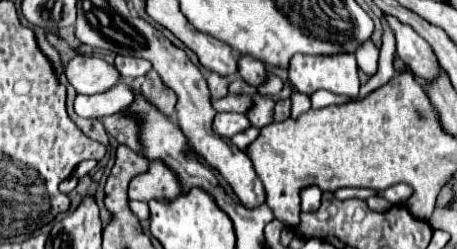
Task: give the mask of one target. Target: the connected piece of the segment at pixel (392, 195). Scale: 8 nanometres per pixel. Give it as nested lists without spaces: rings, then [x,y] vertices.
[[[393,185],[385,191],[379,191],[377,197],[383,197],[395,205],[397,201],[407,201],[407,197],[411,197],[411,189],[409,189],[409,185]]]

